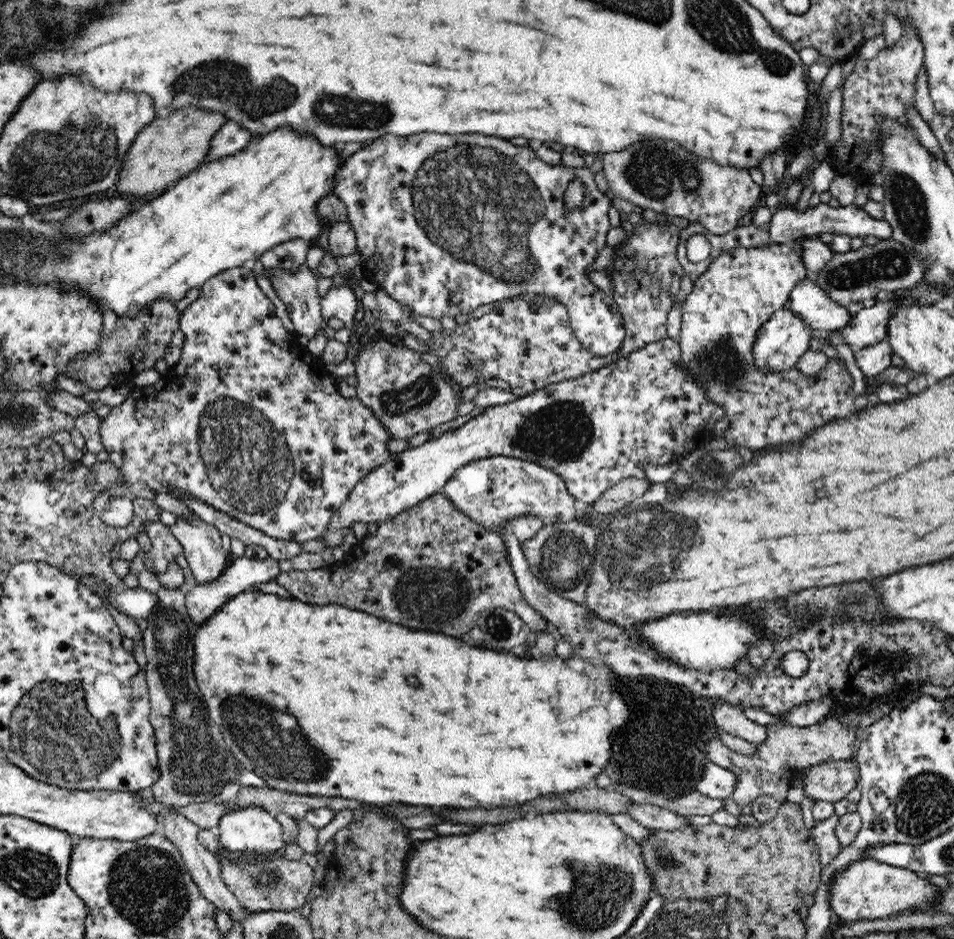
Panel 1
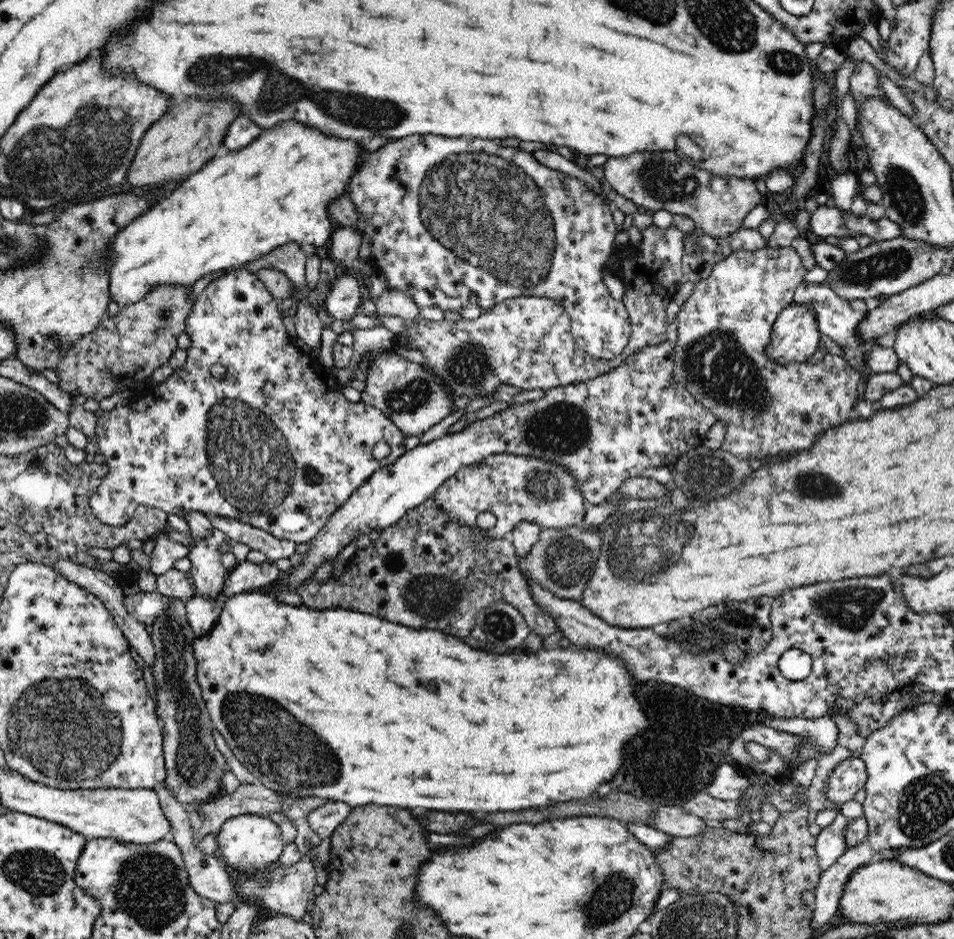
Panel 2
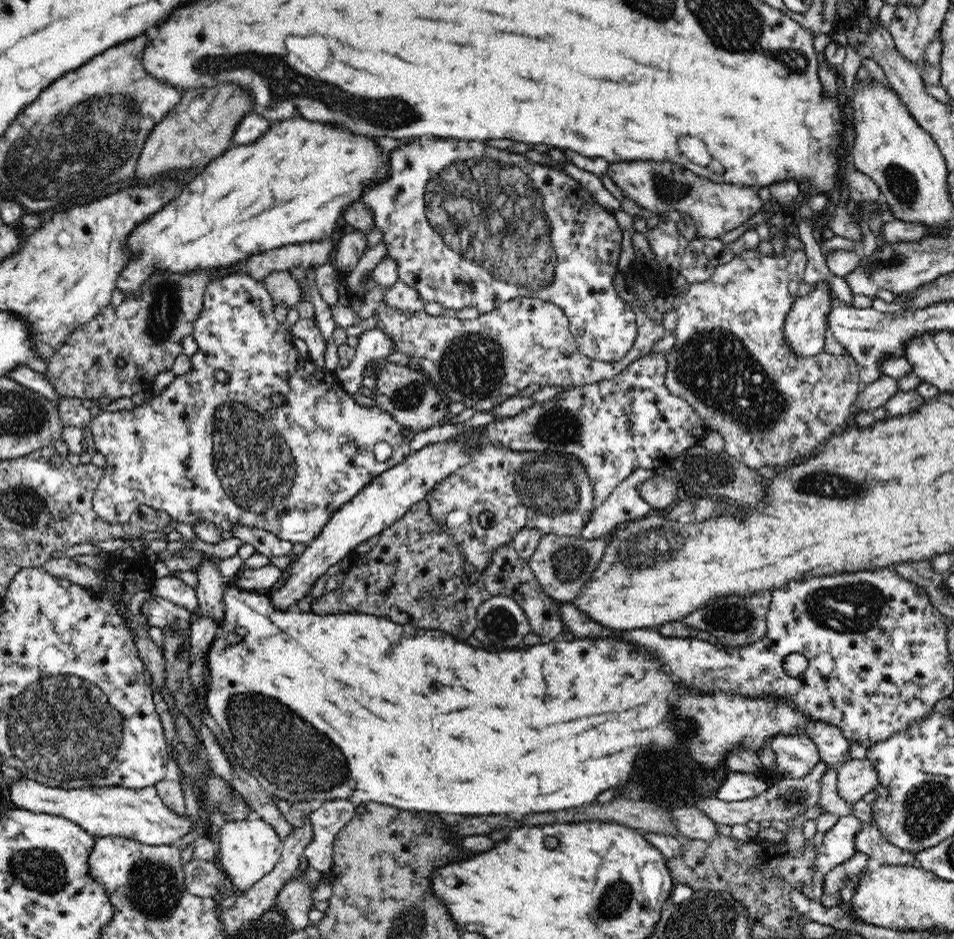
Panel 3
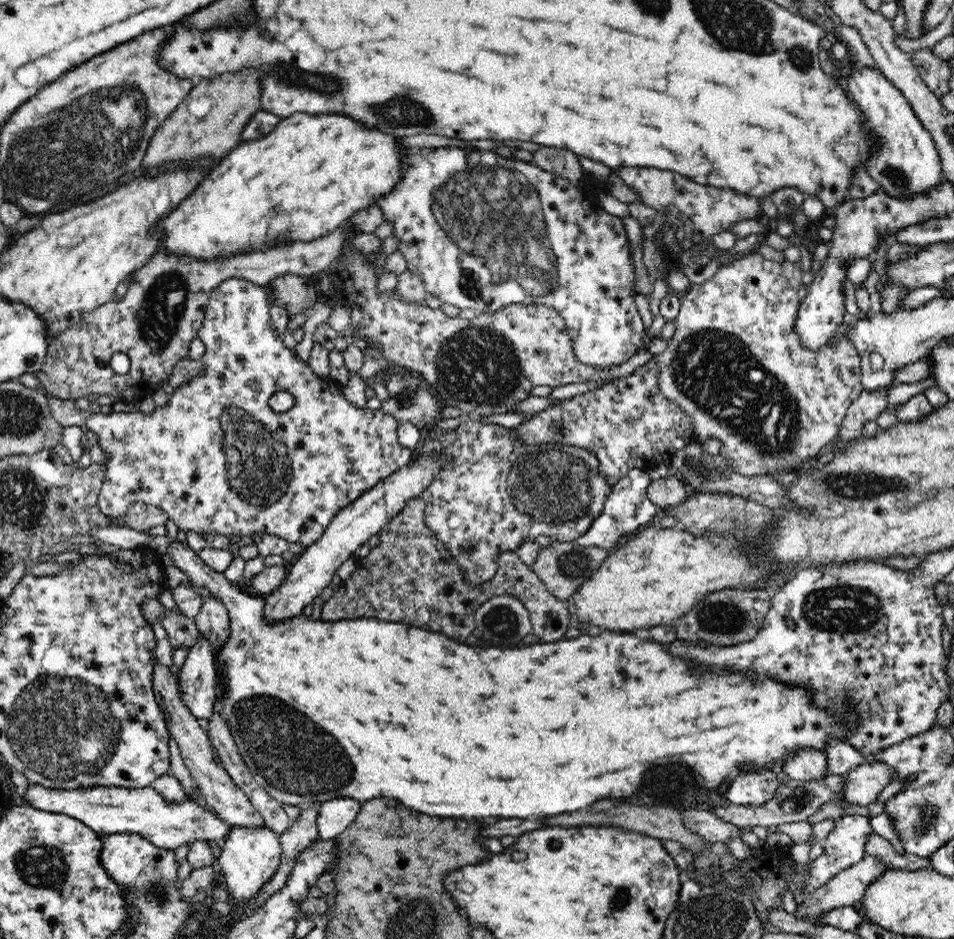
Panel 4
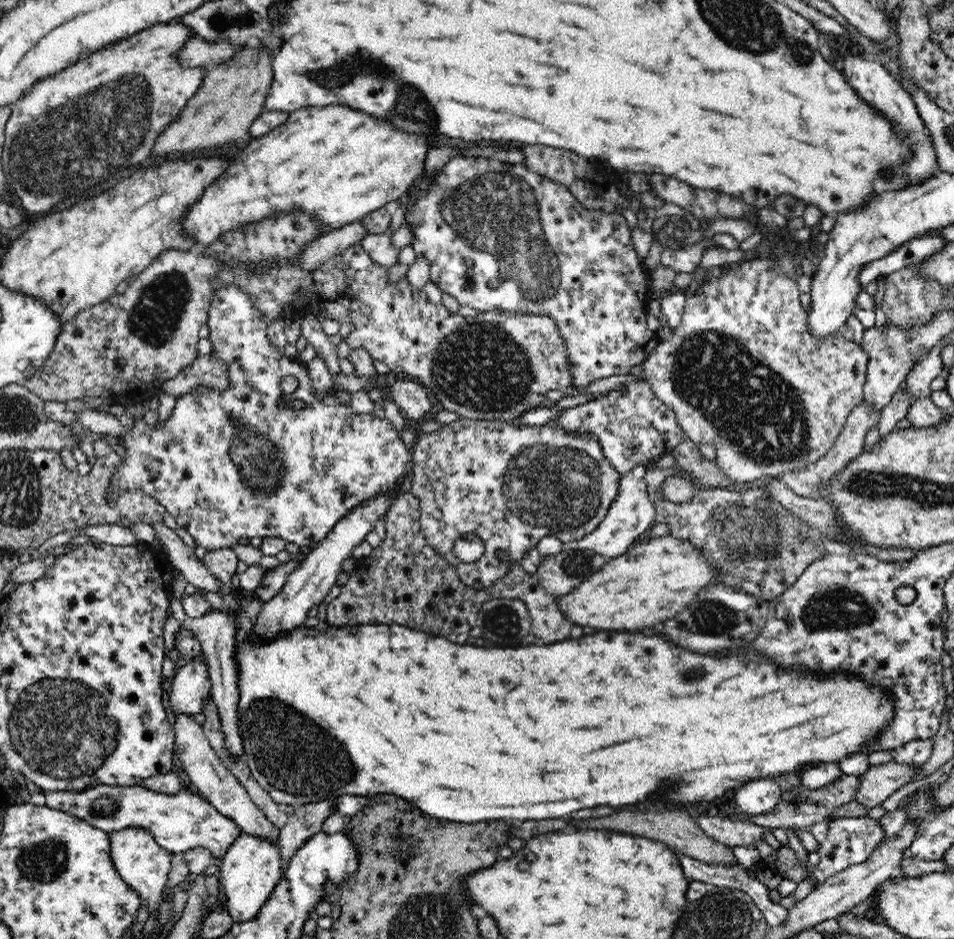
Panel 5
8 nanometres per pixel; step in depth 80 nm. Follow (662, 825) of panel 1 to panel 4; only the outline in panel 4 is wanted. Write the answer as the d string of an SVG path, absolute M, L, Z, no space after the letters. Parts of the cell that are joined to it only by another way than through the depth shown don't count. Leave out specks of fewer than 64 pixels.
M699 809L681 811L681 819L683 826L710 843L728 844L730 838L741 838L740 829L744 828L744 826L724 822L713 811Z

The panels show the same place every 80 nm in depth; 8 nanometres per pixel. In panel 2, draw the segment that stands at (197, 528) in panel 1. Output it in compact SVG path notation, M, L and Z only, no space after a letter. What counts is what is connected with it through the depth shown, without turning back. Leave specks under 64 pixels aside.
M214 527L209 532L208 537L194 539L195 545L189 546L190 574L193 577L195 592L200 598L218 600L229 573L222 564L220 553L220 544L226 540L226 534Z

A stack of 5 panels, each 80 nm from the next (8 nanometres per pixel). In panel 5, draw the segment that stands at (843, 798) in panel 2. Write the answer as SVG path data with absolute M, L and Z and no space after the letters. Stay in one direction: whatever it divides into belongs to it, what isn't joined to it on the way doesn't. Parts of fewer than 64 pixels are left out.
M904 763L870 765L860 776L860 792L855 800L867 809L878 806L904 785L914 782L914 778L920 774L921 768Z

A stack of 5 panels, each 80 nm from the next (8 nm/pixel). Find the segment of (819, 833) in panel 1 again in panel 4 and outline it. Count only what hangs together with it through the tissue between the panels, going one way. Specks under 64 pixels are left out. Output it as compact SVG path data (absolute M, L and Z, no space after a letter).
M842 815L835 820L834 828L827 834L824 842L824 852L811 864L809 871L809 884L812 888L820 888L828 880L834 878L838 872L846 870L849 866L861 862L866 856L866 839L874 833L870 825L870 817L861 815Z

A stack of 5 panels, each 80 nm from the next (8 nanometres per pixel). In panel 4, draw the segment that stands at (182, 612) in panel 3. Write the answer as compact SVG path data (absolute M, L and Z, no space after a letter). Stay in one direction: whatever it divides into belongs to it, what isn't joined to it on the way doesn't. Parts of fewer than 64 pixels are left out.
M164 608L164 616L159 618L164 630L169 635L172 648L189 648L196 644L199 632L196 628L194 618L184 615L180 610L170 610Z

